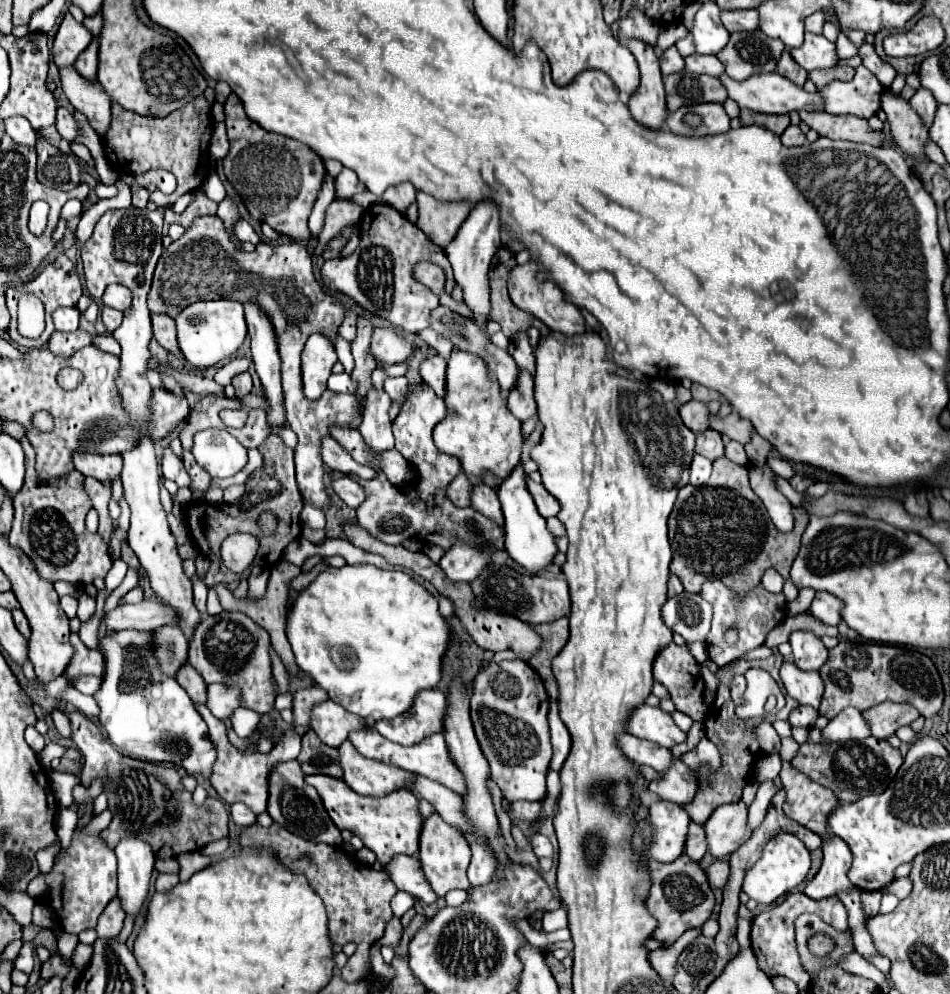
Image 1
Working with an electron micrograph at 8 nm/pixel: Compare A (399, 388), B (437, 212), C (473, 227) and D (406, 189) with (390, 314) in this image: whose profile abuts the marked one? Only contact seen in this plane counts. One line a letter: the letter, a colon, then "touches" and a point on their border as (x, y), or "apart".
A: apart
B: touches (428, 237)
C: touches (450, 265)
D: touches (393, 207)

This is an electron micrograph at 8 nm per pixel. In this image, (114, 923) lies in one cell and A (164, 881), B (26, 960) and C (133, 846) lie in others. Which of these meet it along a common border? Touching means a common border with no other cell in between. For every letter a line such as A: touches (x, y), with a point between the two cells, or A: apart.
A: apart
B: apart
C: touches (121, 903)

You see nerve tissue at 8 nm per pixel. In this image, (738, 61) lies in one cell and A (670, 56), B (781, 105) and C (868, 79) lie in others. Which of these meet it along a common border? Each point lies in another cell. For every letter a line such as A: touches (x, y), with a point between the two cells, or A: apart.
A: apart
B: touches (748, 76)
C: apart

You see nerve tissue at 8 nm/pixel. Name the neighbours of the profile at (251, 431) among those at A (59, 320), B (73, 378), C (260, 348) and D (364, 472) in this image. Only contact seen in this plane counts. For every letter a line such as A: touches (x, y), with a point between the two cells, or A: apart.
A: apart
B: apart
C: touches (267, 421)
D: apart

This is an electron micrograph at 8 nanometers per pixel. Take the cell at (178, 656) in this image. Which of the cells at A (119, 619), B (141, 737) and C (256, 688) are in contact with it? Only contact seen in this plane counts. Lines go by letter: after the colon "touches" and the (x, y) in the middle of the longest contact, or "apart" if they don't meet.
A: touches (164, 625)
B: touches (158, 658)
C: touches (187, 650)

